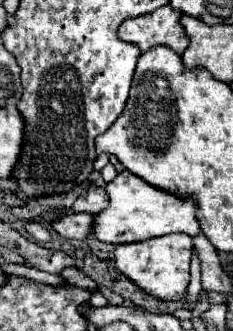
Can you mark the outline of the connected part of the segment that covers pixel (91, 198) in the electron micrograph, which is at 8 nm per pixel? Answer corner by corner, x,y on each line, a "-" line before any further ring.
87,186
83,194
75,200
73,212
87,212
87,214
99,214
109,204
109,196
103,188

